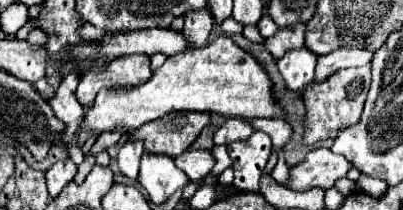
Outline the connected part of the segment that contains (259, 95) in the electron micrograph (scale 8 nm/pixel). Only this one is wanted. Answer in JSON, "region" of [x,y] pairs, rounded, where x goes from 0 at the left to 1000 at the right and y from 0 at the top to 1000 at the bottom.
{"region":[[[566,171],[536,181],[506,229],[467,229],[437,267],[422,267],[377,371],[342,419],[293,419],[243,438],[233,505],[213,524],[208,600],[258,629],[288,600],[323,619],[347,610],[372,571],[392,571],[422,533],[536,533],[551,552],[591,562],[695,562],[700,514],[680,486],[675,400],[665,352],[615,248],[591,229]]]}

